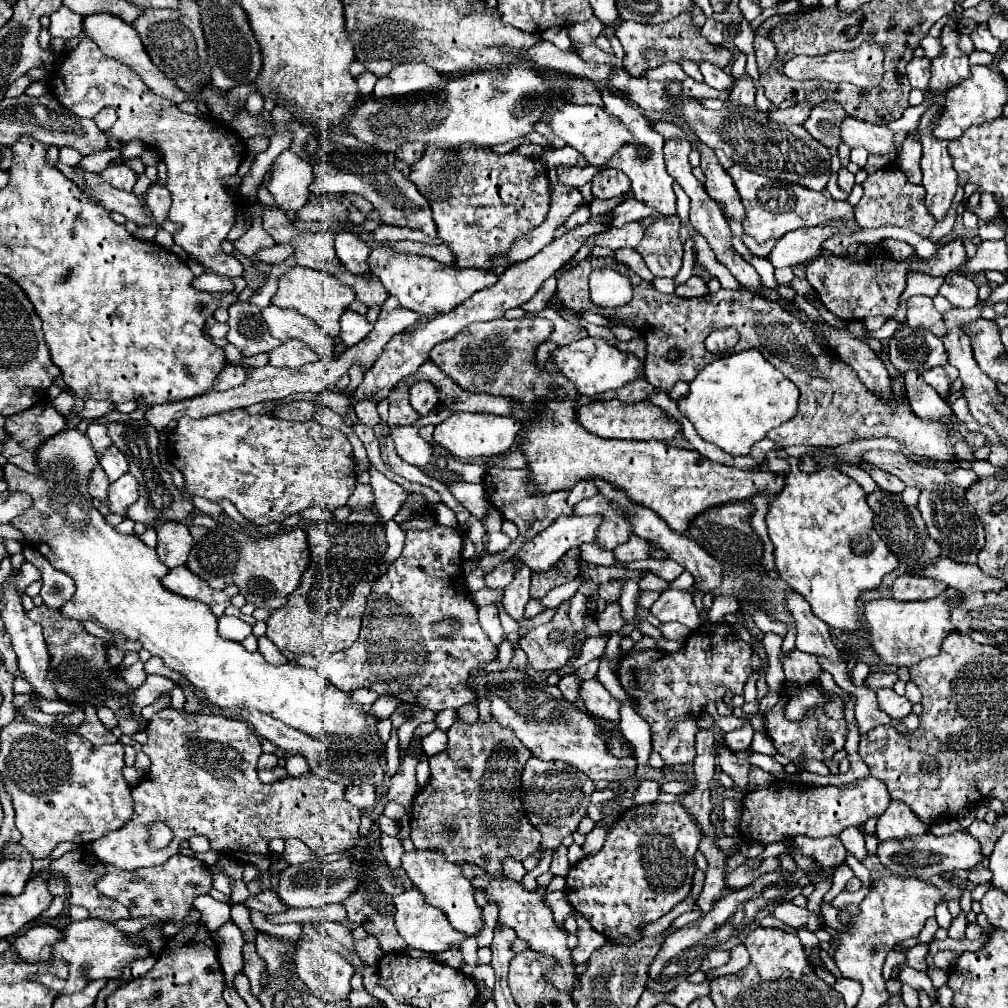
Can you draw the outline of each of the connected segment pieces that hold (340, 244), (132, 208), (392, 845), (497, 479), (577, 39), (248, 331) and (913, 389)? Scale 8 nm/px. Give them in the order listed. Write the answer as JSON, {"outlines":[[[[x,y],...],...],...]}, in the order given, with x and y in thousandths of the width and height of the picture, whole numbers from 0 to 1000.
{"outlines":[[[[334,231],[332,233],[332,249],[338,261],[350,271],[350,273],[364,273],[366,263],[364,263],[364,253],[368,245],[360,241],[354,233],[350,231]]],[[[74,166],[74,170],[78,170],[84,176],[86,193],[90,197],[94,197],[96,201],[100,201],[104,207],[122,211],[128,219],[134,219],[136,223],[154,223],[154,225],[158,225],[158,219],[152,215],[152,211],[148,211],[132,191],[112,188],[112,186],[108,186],[108,182],[100,182],[100,178],[96,178],[94,172],[82,172],[76,166]]],[[[380,828],[378,830],[378,844],[380,844],[380,850],[382,850],[382,856],[386,858],[386,862],[396,862],[398,860],[398,850],[400,850],[400,838],[394,830],[386,830],[386,828]]],[[[489,463],[483,465],[481,469],[481,489],[483,495],[489,503],[493,503],[501,515],[509,517],[515,523],[515,529],[521,533],[531,533],[535,527],[545,523],[549,515],[555,511],[566,511],[568,505],[563,501],[563,491],[564,485],[549,487],[549,489],[535,489],[527,491],[525,489],[525,479],[527,479],[527,467],[521,465],[505,465],[505,463]]],[[[586,17],[584,21],[570,23],[564,27],[564,39],[568,43],[568,49],[574,53],[582,45],[590,45],[590,39],[596,35],[598,23],[592,17]]],[[[239,299],[227,305],[225,338],[231,340],[241,354],[267,350],[269,346],[279,342],[279,338],[265,328],[263,318],[259,316],[259,313],[255,313],[255,309],[257,309],[255,303]]],[[[898,368],[896,376],[898,376],[898,386],[900,386],[900,398],[912,416],[932,418],[932,416],[947,414],[941,400],[936,398],[932,390],[926,384],[922,384],[910,368]]]]}

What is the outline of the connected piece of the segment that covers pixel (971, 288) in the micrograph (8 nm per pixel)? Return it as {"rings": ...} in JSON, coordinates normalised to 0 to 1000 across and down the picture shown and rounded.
{"rings":[[[945,271],[938,275],[938,281],[934,283],[932,291],[945,303],[951,307],[961,307],[967,305],[971,295],[969,295],[969,283],[965,281],[965,277],[961,277],[961,273],[955,271]]]}

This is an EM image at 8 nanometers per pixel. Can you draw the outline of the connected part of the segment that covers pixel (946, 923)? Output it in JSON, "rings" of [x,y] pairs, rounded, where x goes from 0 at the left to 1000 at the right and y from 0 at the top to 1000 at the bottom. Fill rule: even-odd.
{"rings":[[[935,894],[930,898],[928,902],[928,909],[933,920],[939,922],[942,919],[944,909],[940,903],[939,895]]]}

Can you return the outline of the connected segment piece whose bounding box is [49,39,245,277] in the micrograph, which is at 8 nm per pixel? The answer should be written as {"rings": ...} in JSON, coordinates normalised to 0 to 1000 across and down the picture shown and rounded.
{"rings":[[[90,39],[80,41],[49,80],[55,98],[78,116],[92,118],[102,106],[114,106],[116,122],[104,132],[106,138],[114,138],[118,142],[138,138],[160,152],[162,162],[166,164],[166,188],[172,197],[168,219],[180,223],[172,233],[174,243],[217,273],[239,275],[239,259],[223,253],[219,241],[229,229],[239,201],[235,193],[225,191],[221,178],[235,174],[235,166],[243,154],[243,140],[223,122],[186,114],[172,100],[154,94],[132,68],[102,55]]]}

